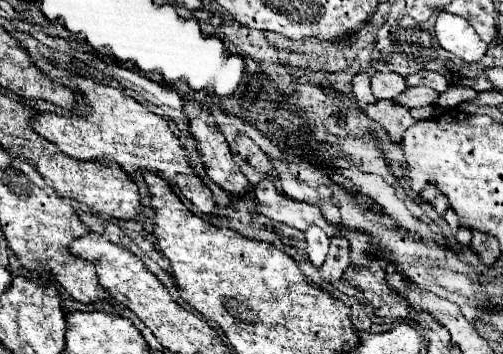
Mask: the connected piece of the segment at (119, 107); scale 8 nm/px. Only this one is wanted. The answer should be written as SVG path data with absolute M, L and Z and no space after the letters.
M73 78L77 88L85 94L85 102L91 106L89 114L77 116L59 116L59 114L37 114L31 122L35 132L43 138L51 140L61 152L75 160L115 160L127 174L137 170L147 170L153 174L161 174L167 182L171 182L179 192L197 206L203 214L219 214L219 206L211 194L211 190L203 184L203 180L195 174L187 174L187 150L179 142L179 138L171 132L167 120L149 112L143 104L123 94L123 90L103 86L91 78Z

